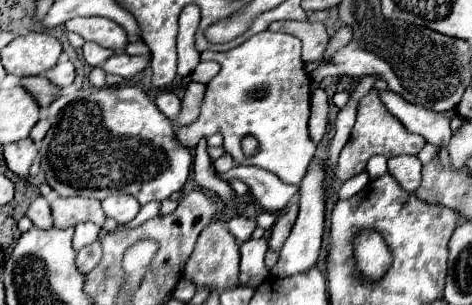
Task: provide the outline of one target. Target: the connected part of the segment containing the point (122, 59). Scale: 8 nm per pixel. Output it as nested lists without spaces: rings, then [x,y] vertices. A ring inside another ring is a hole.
[[[113,54],[109,60],[101,64],[101,68],[107,74],[119,74],[123,78],[133,78],[137,72],[141,72],[149,60],[145,56],[129,56],[129,54]]]

